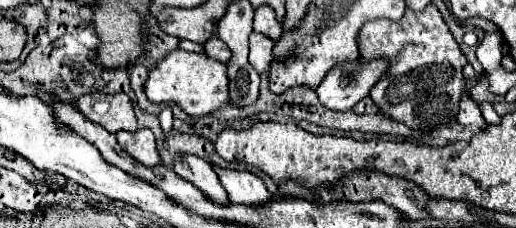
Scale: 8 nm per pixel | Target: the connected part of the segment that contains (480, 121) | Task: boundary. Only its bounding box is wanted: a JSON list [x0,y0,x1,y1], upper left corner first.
[458,94,486,128]

